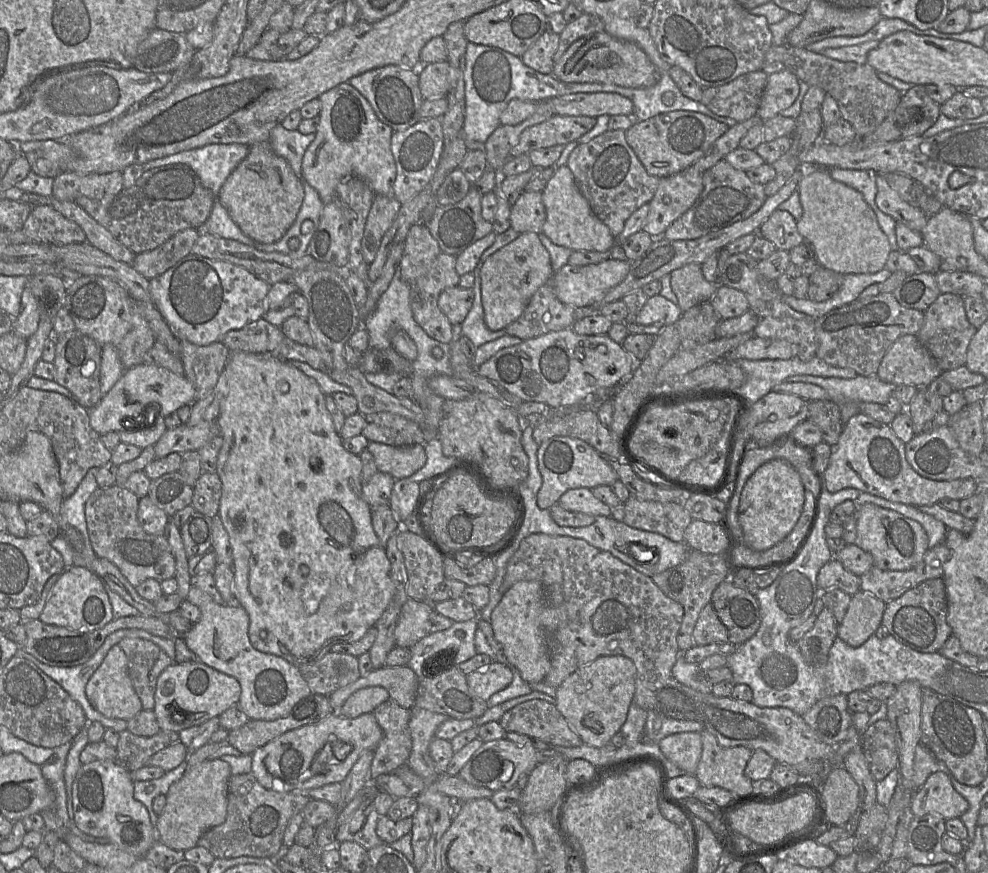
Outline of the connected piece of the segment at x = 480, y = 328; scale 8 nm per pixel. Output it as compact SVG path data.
M478 263L476 269L473 271L475 276L474 287L472 288L474 290L473 305L465 320L459 325L462 334L465 335L476 347L507 335L504 329L491 331L484 323L480 278L480 269L482 265L483 263Z

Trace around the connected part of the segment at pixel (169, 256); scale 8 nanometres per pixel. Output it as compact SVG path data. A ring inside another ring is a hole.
M198 229L182 230L157 248L137 254L131 266L149 280L156 278L188 256L199 236Z

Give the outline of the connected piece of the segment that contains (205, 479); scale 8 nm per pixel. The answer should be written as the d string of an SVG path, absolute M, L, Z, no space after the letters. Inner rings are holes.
M216 471L203 472L193 487L193 508L213 518L218 515L222 482Z

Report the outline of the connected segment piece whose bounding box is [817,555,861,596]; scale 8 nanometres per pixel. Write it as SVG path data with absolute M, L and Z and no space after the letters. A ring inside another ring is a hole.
M834 557L818 572L817 585L822 591L840 589L853 596L860 589L860 577L847 571Z

